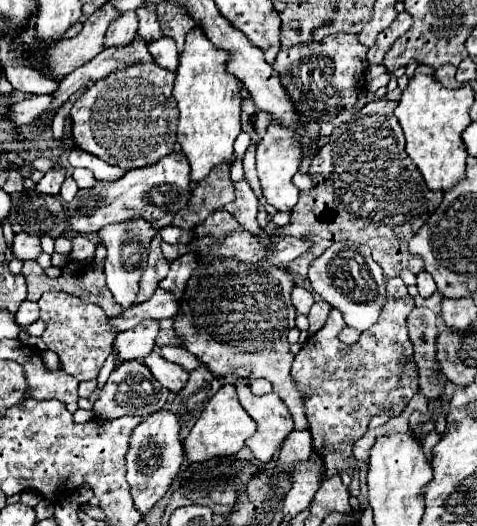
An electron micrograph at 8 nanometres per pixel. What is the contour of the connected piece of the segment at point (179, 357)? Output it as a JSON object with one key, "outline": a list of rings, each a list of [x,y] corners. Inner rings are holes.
{"outline":[[[167,344],[167,346],[161,346],[159,350],[157,350],[159,354],[161,354],[161,358],[165,358],[165,360],[171,360],[171,362],[175,362],[175,364],[179,364],[179,366],[183,366],[187,372],[191,372],[191,370],[195,370],[201,362],[189,352],[189,350],[185,350],[183,346],[173,346],[173,344]]]}

